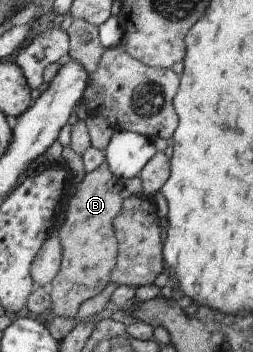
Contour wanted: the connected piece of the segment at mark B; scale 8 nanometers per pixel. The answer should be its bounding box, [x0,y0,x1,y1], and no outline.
[41,160,124,322]

